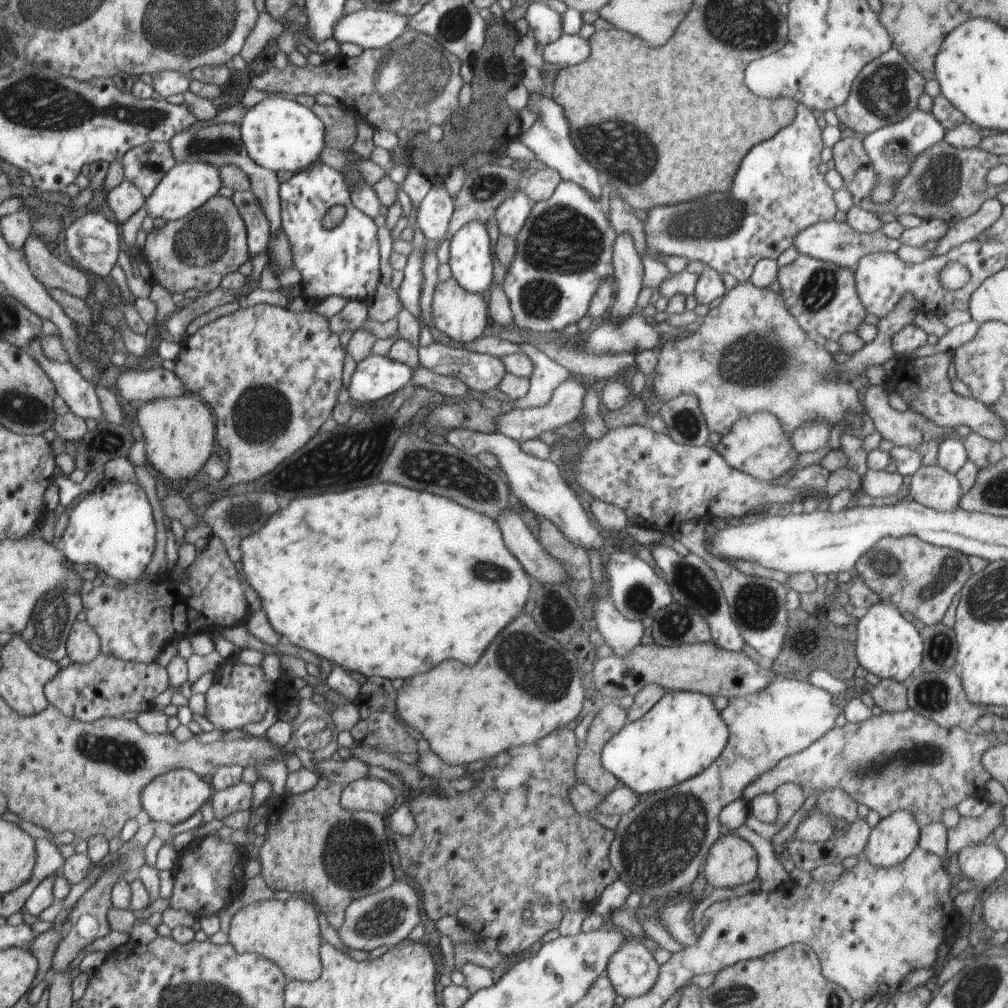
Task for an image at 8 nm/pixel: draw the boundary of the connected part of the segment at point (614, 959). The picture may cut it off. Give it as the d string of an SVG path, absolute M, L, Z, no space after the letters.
M627 939L610 957L605 974L609 976L617 995L625 999L641 997L656 984L659 965L651 951L650 944L642 940Z

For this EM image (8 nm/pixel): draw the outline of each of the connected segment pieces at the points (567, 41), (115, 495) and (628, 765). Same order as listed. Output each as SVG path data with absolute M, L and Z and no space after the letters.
M563 34L556 42L542 47L541 55L544 63L576 66L590 56L590 44L582 36Z
M104 481L74 506L58 544L73 565L94 564L109 576L109 581L126 584L144 572L152 558L154 542L156 524L146 492L134 482Z
M668 691L642 718L627 723L606 742L606 746L602 748L601 764L610 775L616 776L616 779L632 792L646 796L649 793L667 790L700 775L722 754L728 738L728 726L720 718L711 697L700 692Z

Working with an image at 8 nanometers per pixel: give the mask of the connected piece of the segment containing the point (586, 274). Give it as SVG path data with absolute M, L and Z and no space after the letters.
M561 181L548 200L538 202L531 209L529 218L515 238L516 256L510 262L502 284L510 301L515 328L544 338L546 334L553 335L566 326L579 323L588 313L600 284L614 275L612 248L615 238L615 230L599 202L594 202L588 192L574 182Z

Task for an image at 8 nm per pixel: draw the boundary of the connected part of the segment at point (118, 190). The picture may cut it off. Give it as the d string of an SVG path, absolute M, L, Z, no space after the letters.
M124 180L119 186L108 191L108 206L122 225L145 206L145 200L140 190L128 180Z

